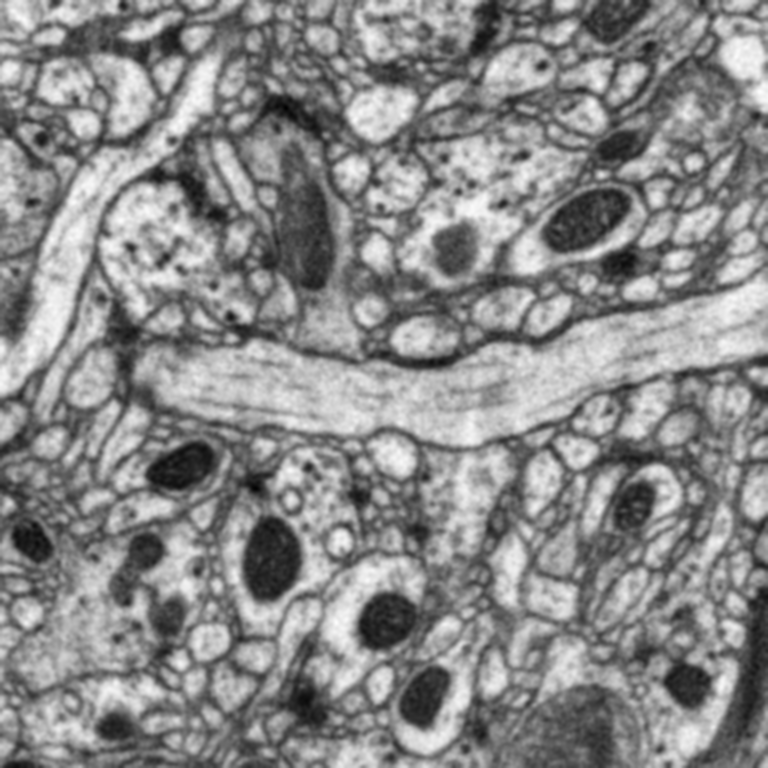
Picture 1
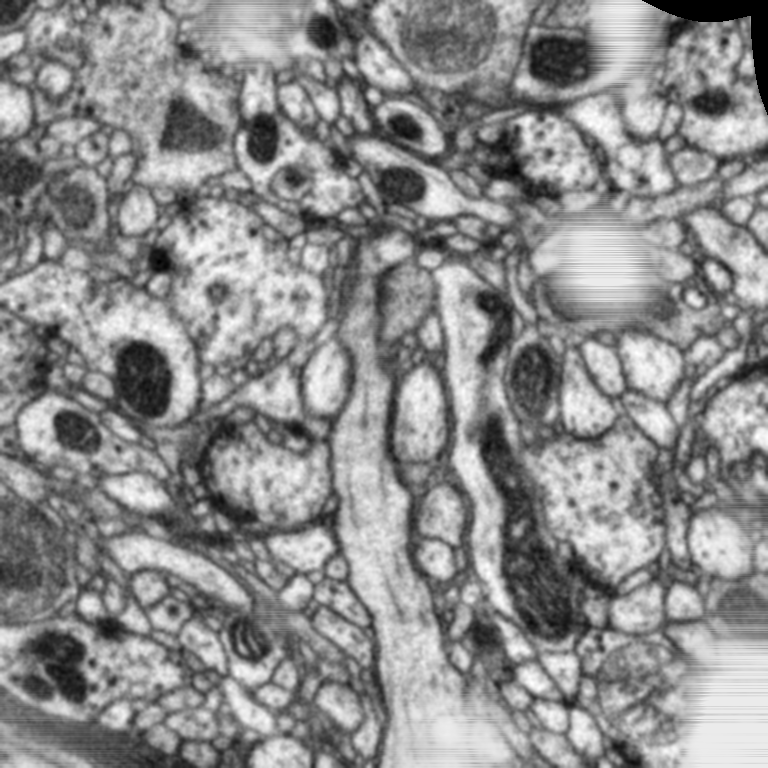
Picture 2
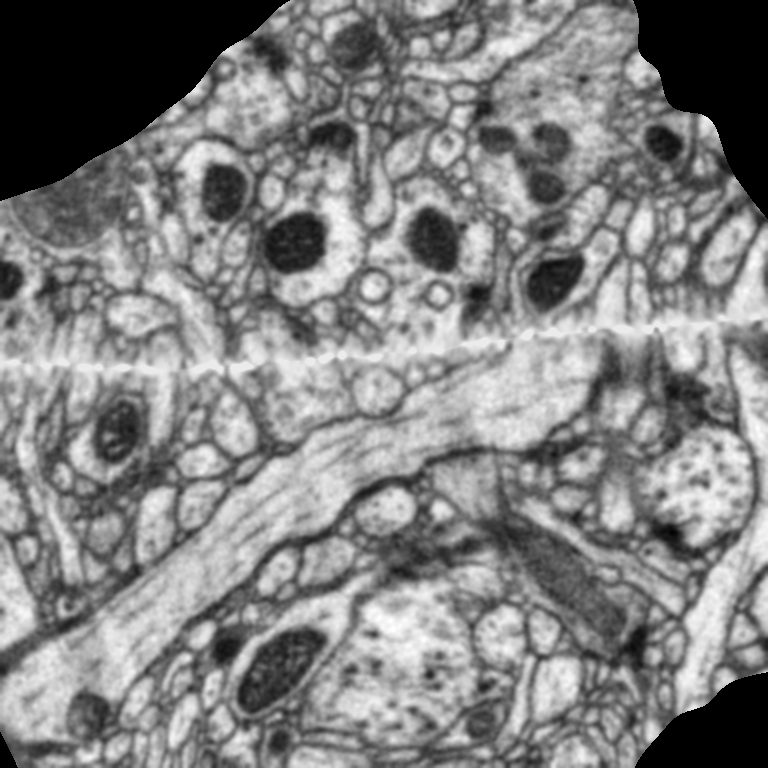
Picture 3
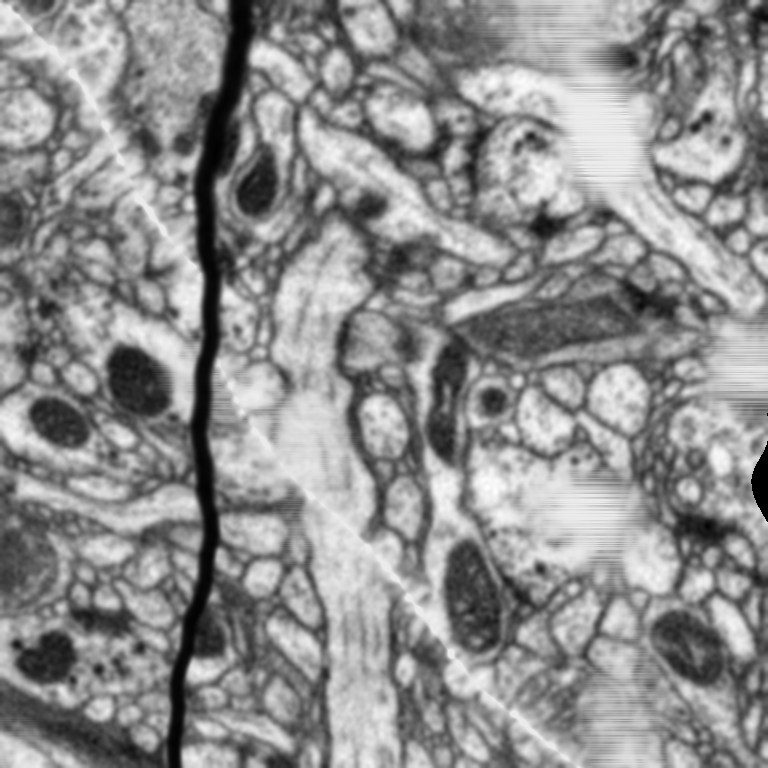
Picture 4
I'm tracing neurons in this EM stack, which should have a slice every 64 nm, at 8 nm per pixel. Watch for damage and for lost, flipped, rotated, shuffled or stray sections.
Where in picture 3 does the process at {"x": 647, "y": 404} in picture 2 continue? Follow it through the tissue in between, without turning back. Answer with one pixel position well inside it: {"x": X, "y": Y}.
{"x": 519, "y": 712}

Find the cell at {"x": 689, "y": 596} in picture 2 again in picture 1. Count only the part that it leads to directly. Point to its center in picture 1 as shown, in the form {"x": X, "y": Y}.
{"x": 594, "y": 72}

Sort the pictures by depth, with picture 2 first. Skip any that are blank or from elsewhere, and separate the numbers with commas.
2, 4, 3, 1

